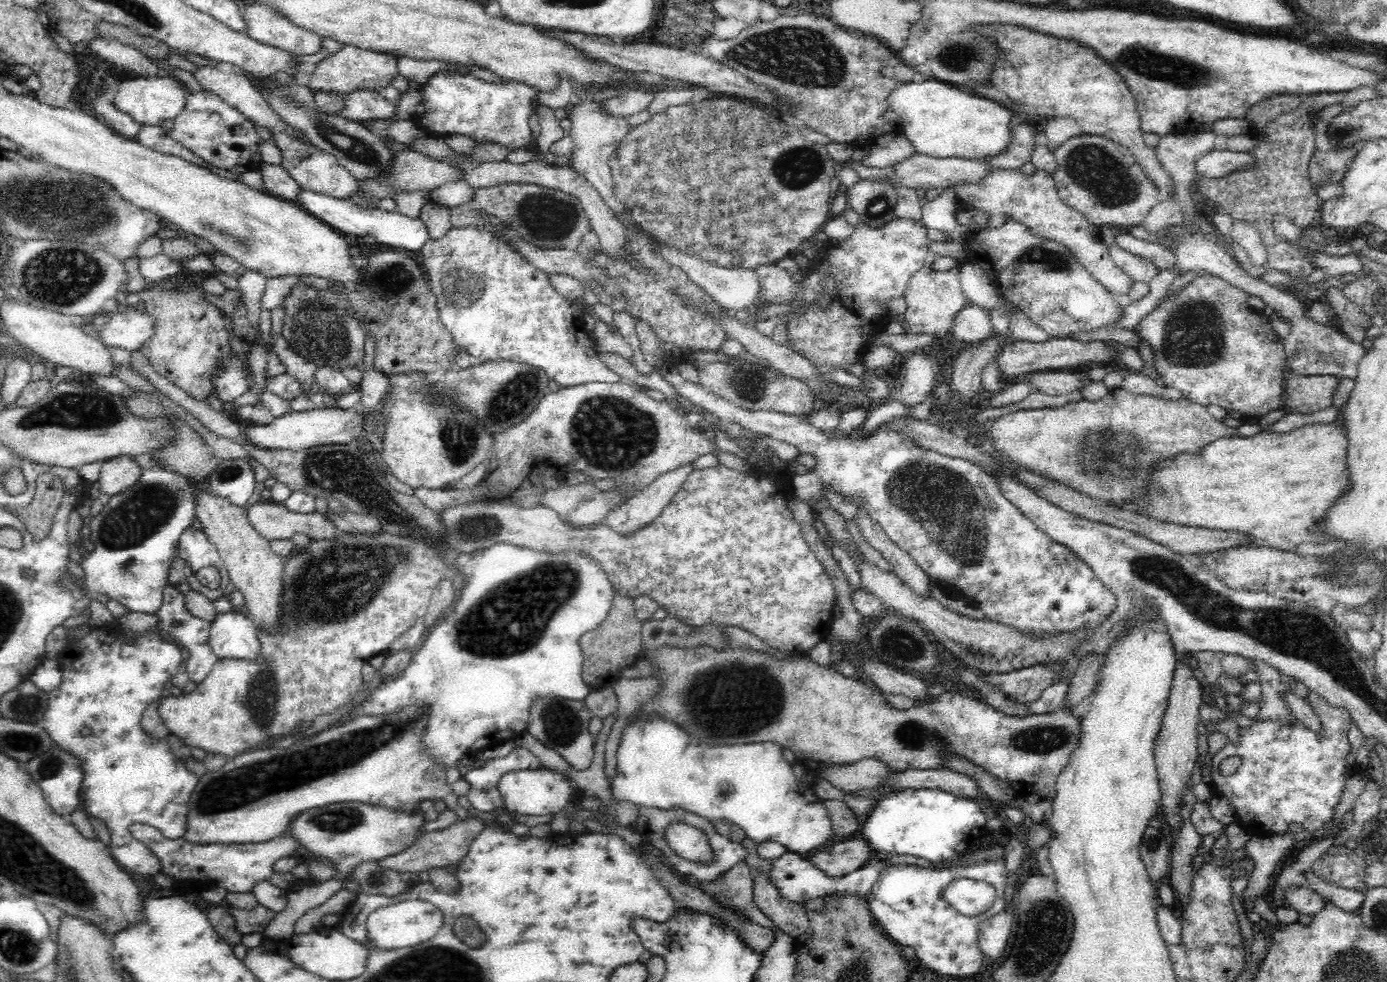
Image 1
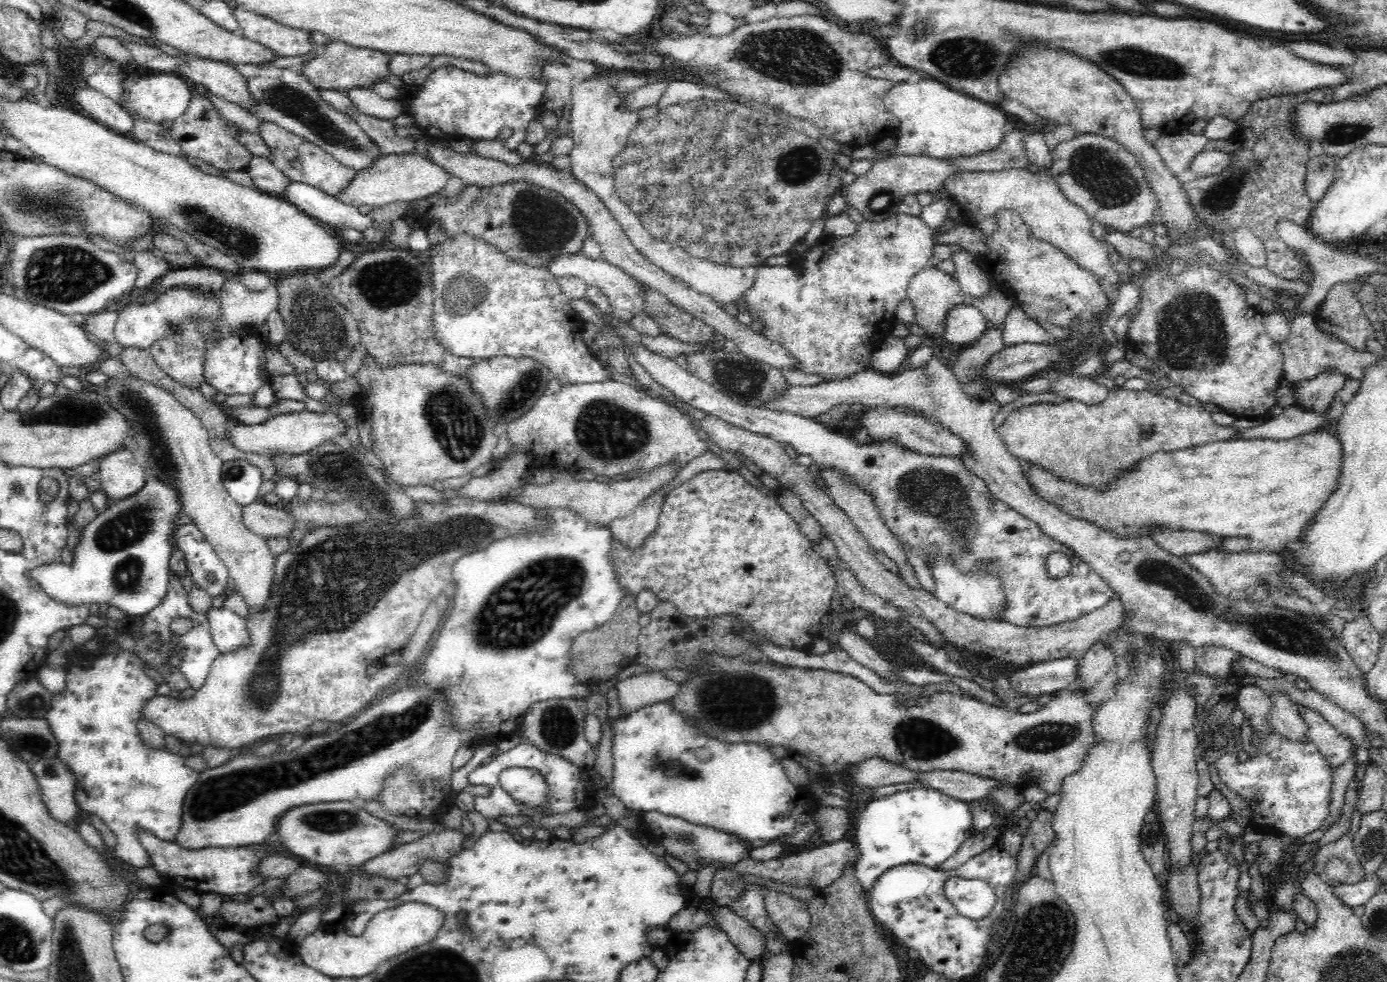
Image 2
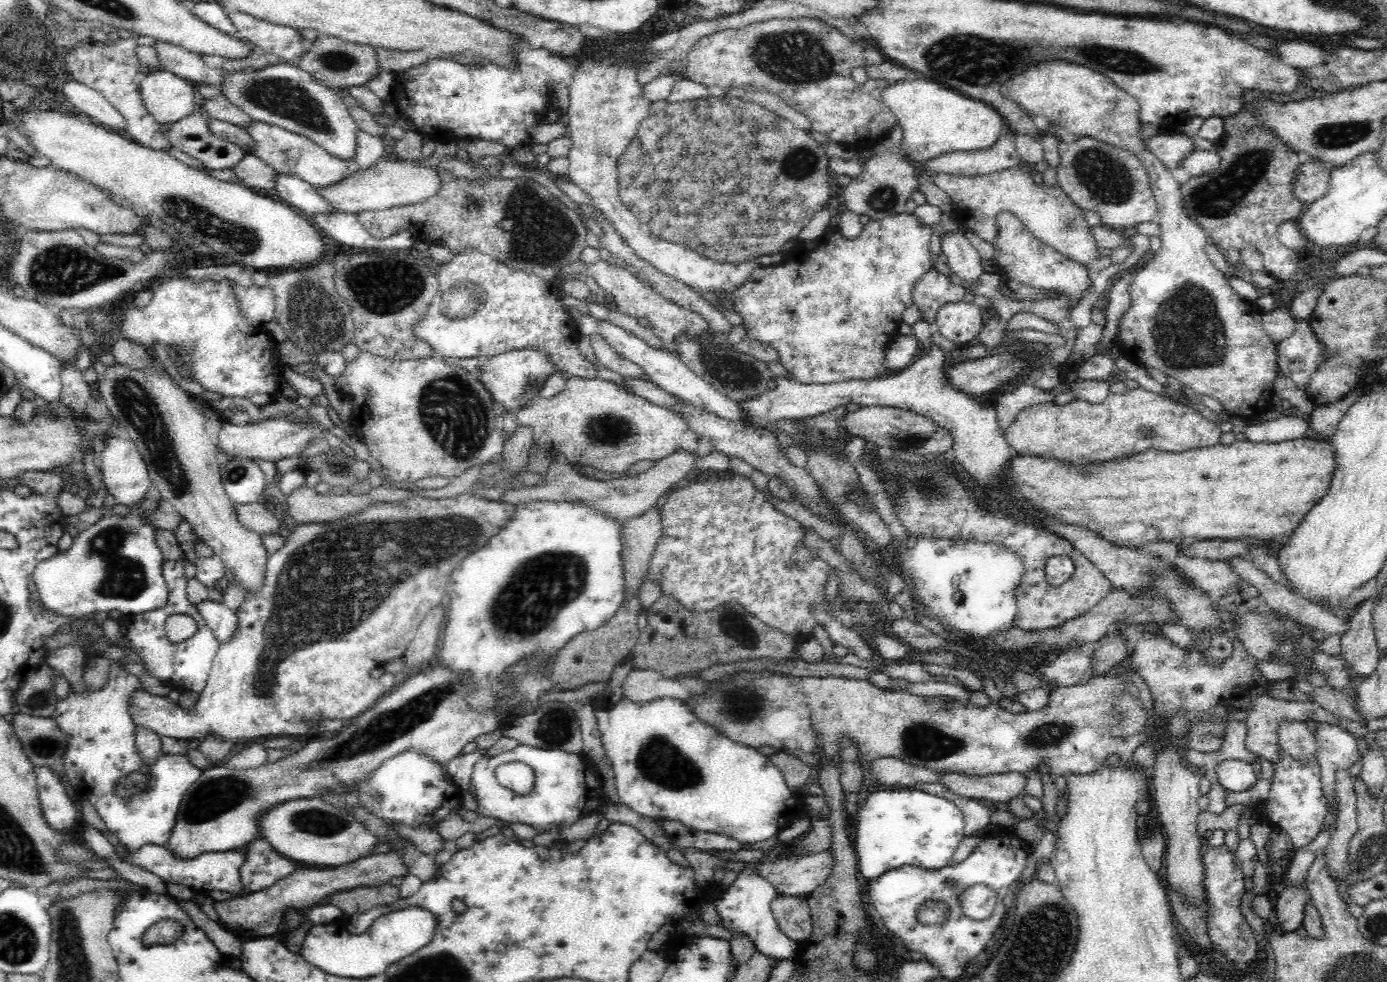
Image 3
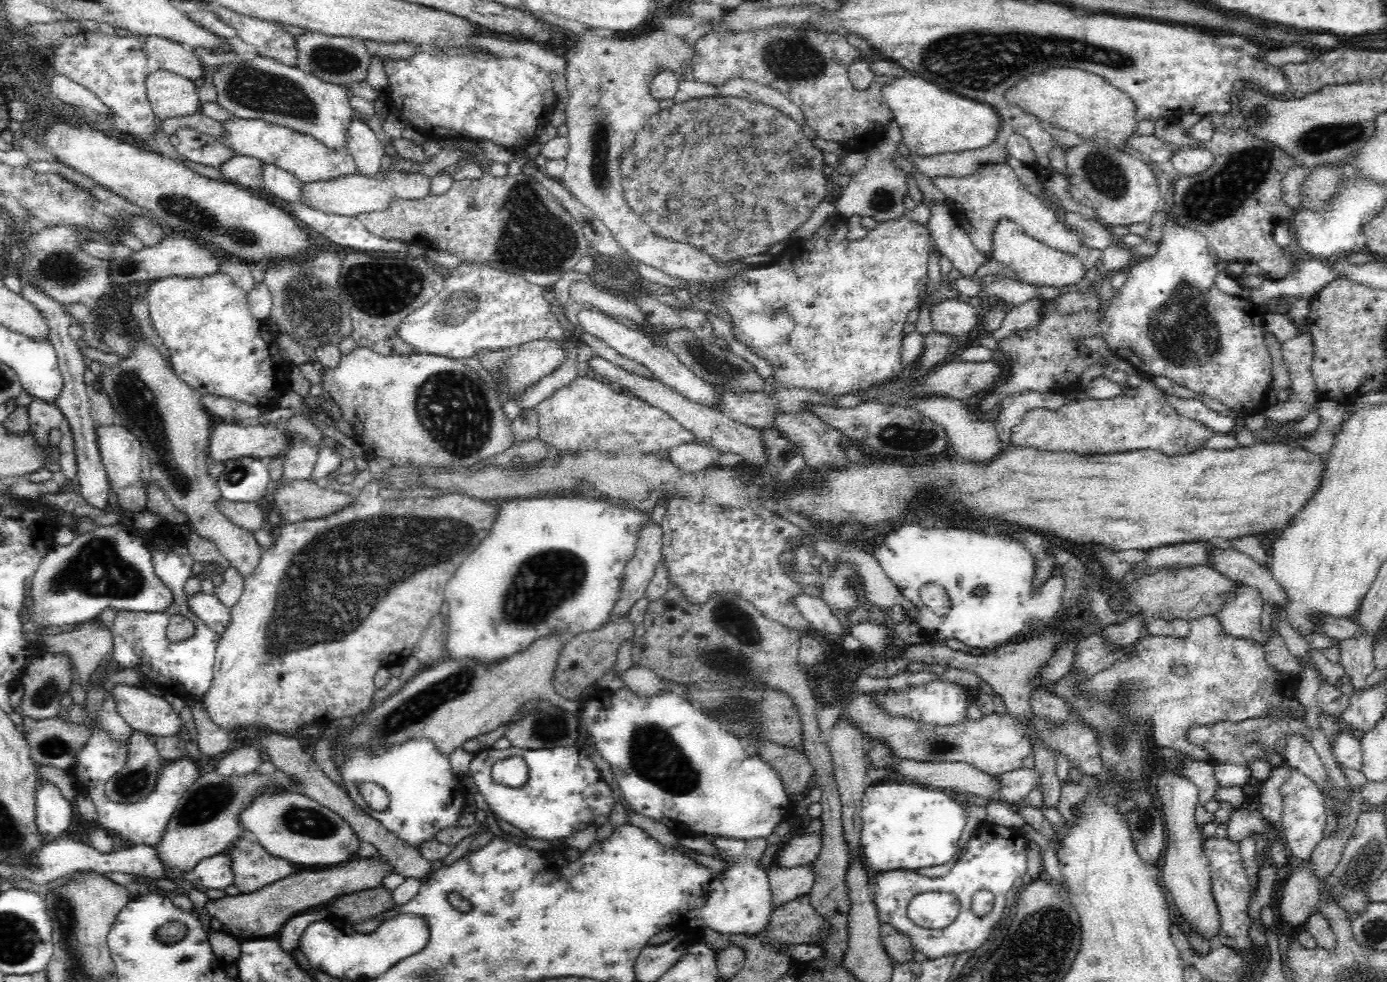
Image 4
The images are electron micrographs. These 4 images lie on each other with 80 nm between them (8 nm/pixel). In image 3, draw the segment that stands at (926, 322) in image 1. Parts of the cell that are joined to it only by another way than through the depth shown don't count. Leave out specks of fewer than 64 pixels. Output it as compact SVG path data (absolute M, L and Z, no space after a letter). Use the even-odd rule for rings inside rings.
M931 268L912 289L913 304L918 306L921 318L926 318L934 325L934 316L938 309L948 302L963 300L962 290L950 283L946 275L936 268Z

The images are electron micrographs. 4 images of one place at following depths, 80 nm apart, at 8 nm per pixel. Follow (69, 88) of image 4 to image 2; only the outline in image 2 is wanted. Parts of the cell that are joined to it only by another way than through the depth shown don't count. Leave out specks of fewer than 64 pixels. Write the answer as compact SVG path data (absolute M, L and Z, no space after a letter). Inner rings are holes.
M86 85L74 87L73 92L72 99L76 100L84 112L88 112L90 118L96 119L96 122L116 133L130 135L133 122L128 111L124 111L112 99Z

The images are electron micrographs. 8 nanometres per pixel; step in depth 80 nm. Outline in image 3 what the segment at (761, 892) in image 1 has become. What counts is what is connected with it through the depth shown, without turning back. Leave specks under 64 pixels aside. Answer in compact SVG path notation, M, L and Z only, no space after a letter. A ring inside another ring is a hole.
M780 897L771 902L771 911L780 932L800 944L812 934L813 920L806 897Z

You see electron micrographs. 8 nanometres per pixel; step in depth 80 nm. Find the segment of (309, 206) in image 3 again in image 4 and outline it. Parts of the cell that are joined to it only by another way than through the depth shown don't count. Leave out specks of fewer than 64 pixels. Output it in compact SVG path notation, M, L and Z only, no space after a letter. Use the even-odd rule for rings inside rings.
M261 162L262 185L261 191L279 196L288 202L298 202L302 183L296 175L274 167L268 162Z

